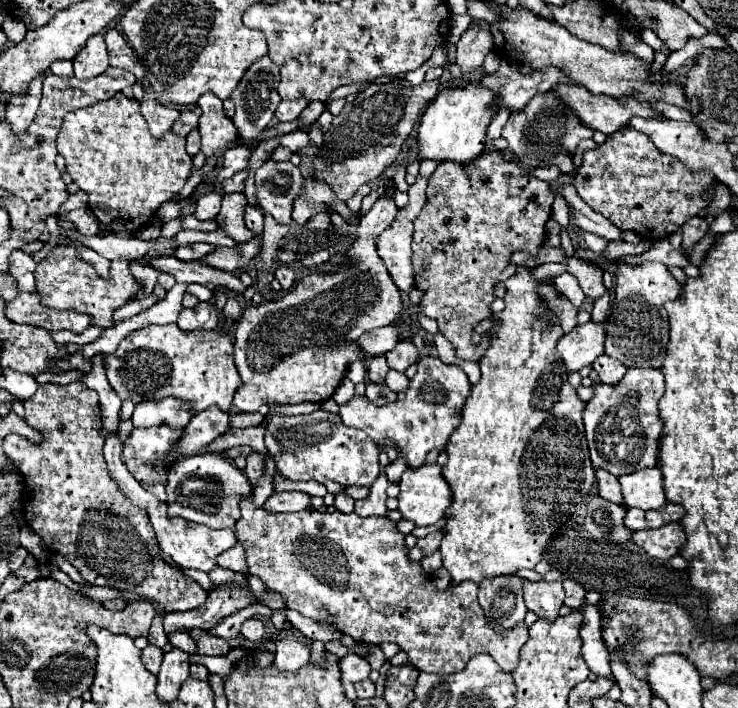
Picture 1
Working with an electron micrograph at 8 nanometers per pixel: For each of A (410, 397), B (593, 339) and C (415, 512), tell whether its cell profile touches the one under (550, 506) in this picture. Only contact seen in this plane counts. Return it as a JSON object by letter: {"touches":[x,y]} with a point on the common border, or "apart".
{"A":{"touches":[460,420]},"B":{"touches":[558,354]},"C":{"touches":[451,490]}}

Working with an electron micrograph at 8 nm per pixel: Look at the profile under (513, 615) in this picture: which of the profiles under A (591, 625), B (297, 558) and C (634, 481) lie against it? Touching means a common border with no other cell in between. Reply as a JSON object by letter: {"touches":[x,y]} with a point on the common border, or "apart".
{"A":"apart","B":{"touches":[487,619]},"C":"apart"}

